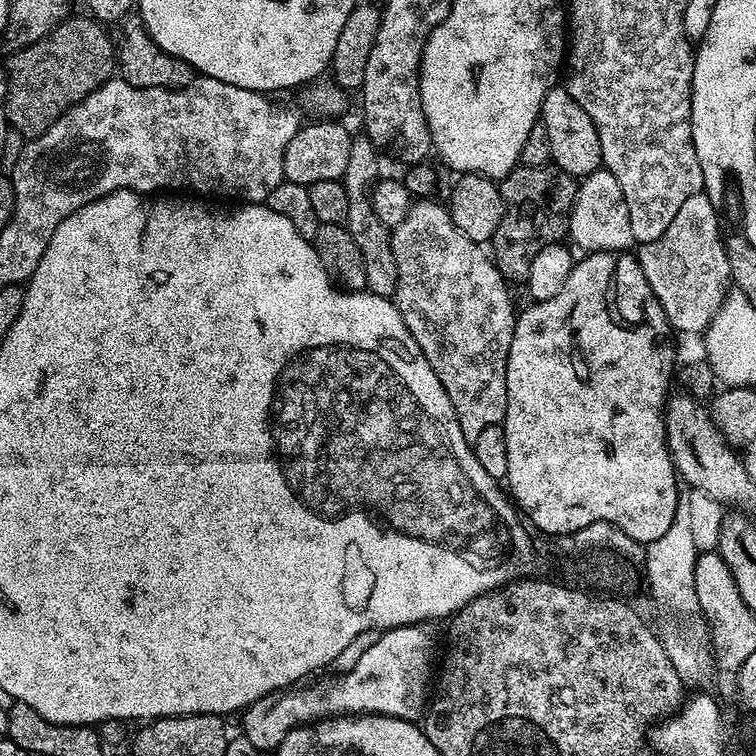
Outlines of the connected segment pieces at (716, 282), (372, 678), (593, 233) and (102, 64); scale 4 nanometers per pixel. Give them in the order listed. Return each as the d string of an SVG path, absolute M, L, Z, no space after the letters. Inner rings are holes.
M699 192L694 198L686 198L666 226L666 234L638 248L642 274L646 274L646 282L650 282L650 290L666 314L669 329L677 333L703 333L730 288L725 237L720 236L722 216L708 196Z
M424 624L389 628L375 637L377 640L357 658L352 672L345 676L324 680L313 688L296 686L275 698L248 705L243 713L242 734L256 747L257 753L264 754L276 749L297 726L311 726L337 716L371 714L419 721L425 715L430 700L428 679L434 676L432 651L436 648L436 640L428 628L431 627Z
M601 168L583 177L576 191L575 202L569 216L569 239L574 240L587 253L625 251L633 243L630 234L630 214L622 188L608 169Z
M87 15L64 20L48 36L30 46L13 51L8 60L8 93L2 110L8 115L9 125L19 132L21 137L41 136L63 112L82 102L95 88L100 88L106 81L113 79L118 68L118 52L114 42L104 33L105 25Z

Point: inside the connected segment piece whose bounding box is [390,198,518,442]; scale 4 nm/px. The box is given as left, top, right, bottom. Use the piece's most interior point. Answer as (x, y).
(455, 303)

